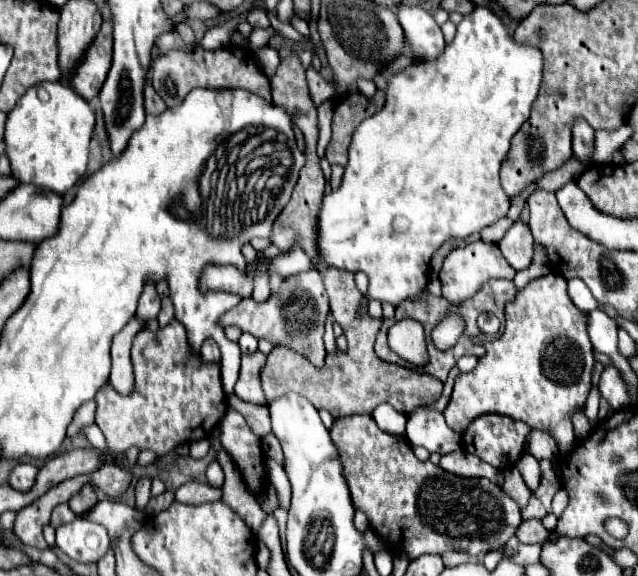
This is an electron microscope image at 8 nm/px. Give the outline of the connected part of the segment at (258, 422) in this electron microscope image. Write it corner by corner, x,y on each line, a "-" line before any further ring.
230,394
230,396
228,396
228,404
230,404
236,412
240,412
240,414
246,418
248,426
254,430
256,436
262,438
264,434
270,432
270,428
268,428
268,418
270,418
268,404
252,404
252,402
244,402
244,400
238,398
236,394

